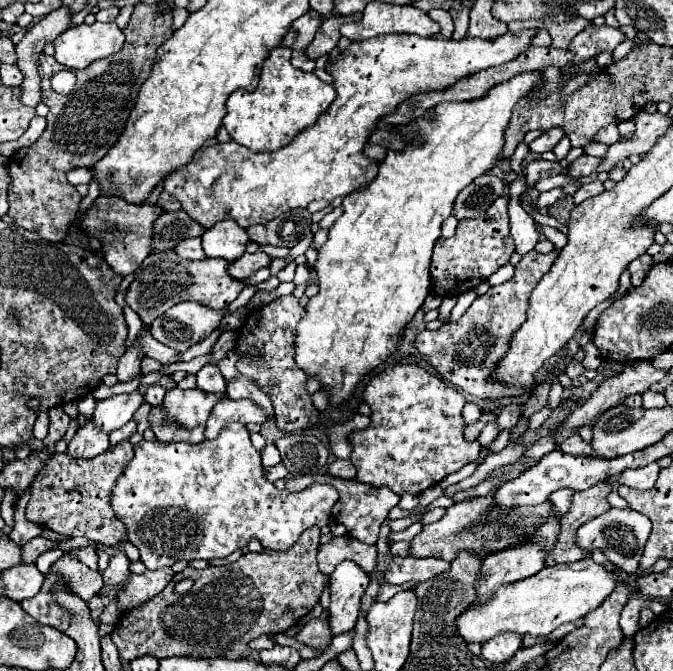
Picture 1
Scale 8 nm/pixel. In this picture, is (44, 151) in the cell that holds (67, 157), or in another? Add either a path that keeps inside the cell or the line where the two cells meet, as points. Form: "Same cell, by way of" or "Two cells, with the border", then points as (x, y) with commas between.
Same cell, by way of (55, 155)

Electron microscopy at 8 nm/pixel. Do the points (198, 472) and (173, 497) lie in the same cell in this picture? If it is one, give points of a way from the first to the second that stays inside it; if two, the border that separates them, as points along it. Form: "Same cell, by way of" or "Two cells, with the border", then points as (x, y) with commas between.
Same cell, by way of (188, 470)

